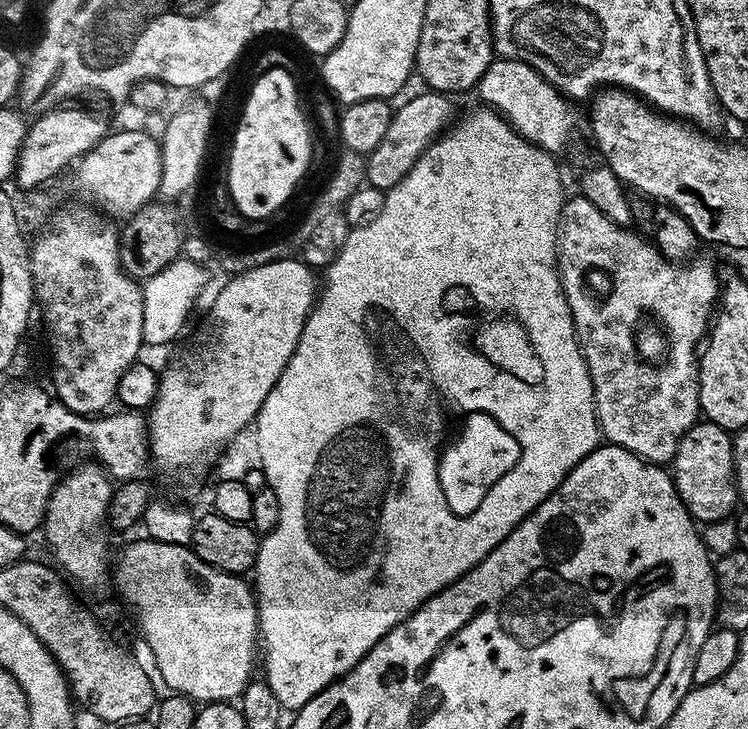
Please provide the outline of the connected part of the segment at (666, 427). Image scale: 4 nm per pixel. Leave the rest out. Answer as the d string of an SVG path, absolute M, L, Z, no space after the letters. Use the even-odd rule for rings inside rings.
M581 194L565 199L564 214L560 217L560 231L556 242L556 266L560 273L560 290L564 293L564 299L568 302L568 309L572 315L572 325L576 331L576 341L580 344L580 353L584 355L584 364L588 367L588 373L592 379L594 390L594 402L596 403L596 423L600 425L601 437L607 443L616 444L619 448L625 448L635 456L641 456L652 464L667 465L676 457L678 442L690 426L694 426L702 416L700 411L700 381L698 379L698 349L705 339L710 328L710 312L708 307L713 307L714 301L721 294L722 280L716 277L716 268L708 260L693 259L691 262L673 262L668 260L657 250L655 244L649 242L640 233L631 227L616 225L608 217L604 217L598 207L588 201ZM643 312L653 312L657 316L659 327L667 337L667 355L662 362L645 362L636 353L636 332L641 323L640 315Z

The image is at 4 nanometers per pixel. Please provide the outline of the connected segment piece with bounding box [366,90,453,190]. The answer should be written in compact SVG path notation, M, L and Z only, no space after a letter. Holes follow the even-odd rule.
M424 90L421 96L405 102L401 108L397 107L392 114L390 130L386 130L386 138L378 142L373 152L367 153L367 183L376 188L392 190L396 184L405 179L411 172L414 162L418 162L429 146L449 127L452 116L452 104L447 95L442 92ZM449 119L449 120L448 120Z

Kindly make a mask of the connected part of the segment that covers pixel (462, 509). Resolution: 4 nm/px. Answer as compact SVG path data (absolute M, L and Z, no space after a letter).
M470 412L464 420L457 440L445 445L438 462L439 485L455 516L469 516L478 510L490 486L501 483L519 465L521 454L520 443L492 415Z

